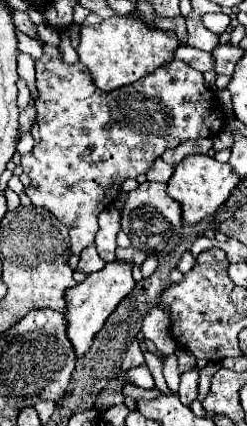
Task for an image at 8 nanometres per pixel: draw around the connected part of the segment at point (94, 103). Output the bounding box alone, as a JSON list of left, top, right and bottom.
[21,45,225,259]

